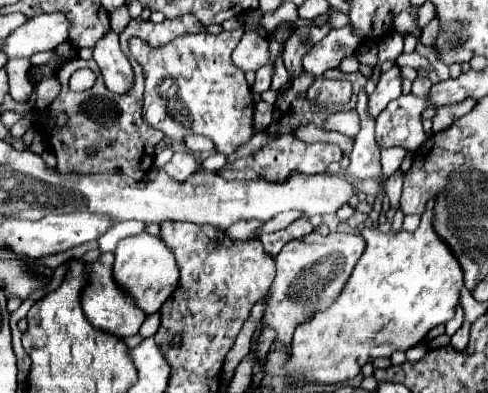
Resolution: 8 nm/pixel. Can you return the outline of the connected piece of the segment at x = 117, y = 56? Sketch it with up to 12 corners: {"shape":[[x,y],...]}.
{"shape":[[109,32],[93,48],[109,92],[133,88],[133,68]]}

